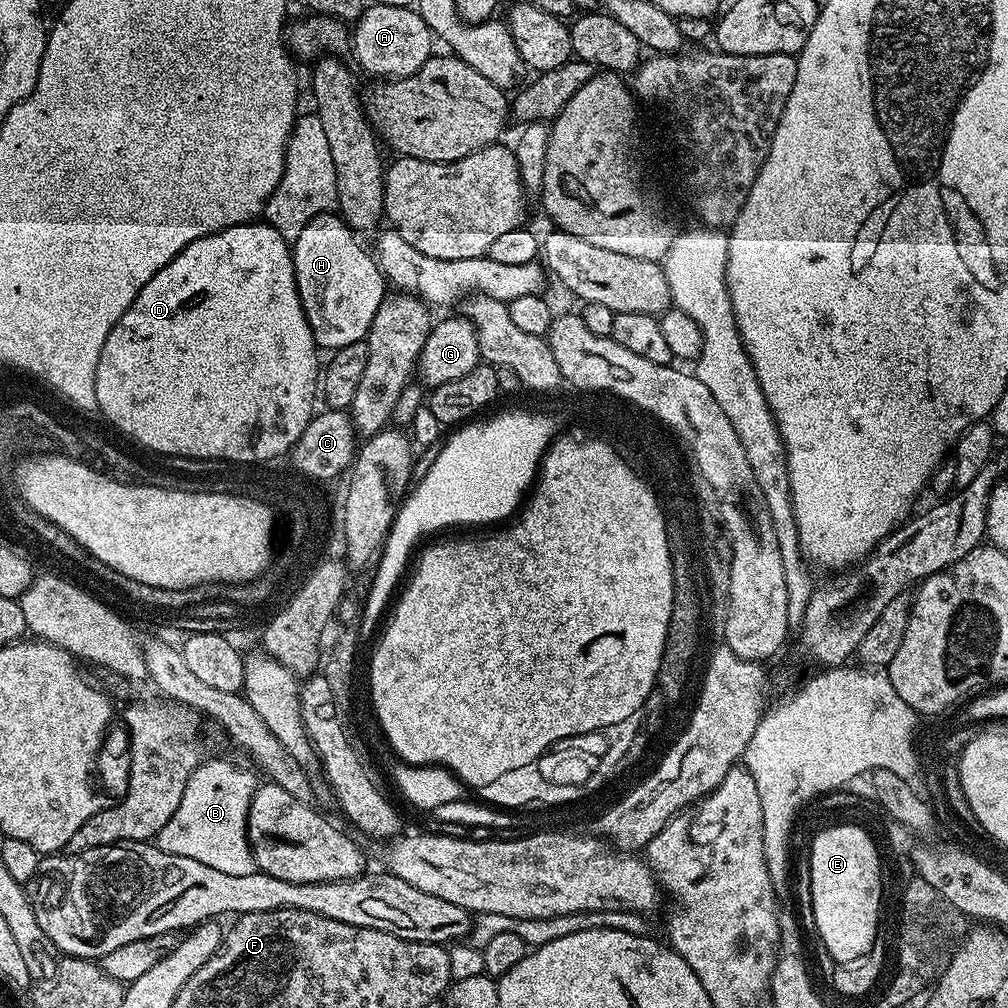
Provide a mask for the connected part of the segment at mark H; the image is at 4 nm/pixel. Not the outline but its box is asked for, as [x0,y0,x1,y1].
[291,212,386,350]

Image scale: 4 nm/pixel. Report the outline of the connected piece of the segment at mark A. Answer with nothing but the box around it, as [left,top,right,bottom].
[350,2,434,81]

